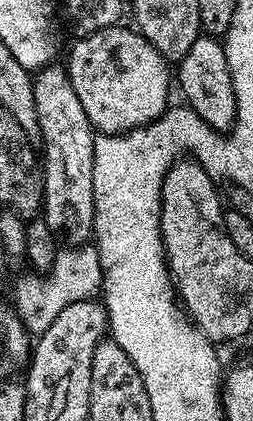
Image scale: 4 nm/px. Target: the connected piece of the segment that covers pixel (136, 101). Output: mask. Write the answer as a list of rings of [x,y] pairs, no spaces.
[[[123,26],[106,27],[79,37],[65,62],[66,73],[81,100],[81,109],[85,109],[92,127],[99,133],[121,135],[125,131],[138,131],[147,123],[154,123],[168,110],[167,98],[171,95],[171,87],[173,91],[173,71],[167,68],[170,67],[168,60],[138,30]]]

